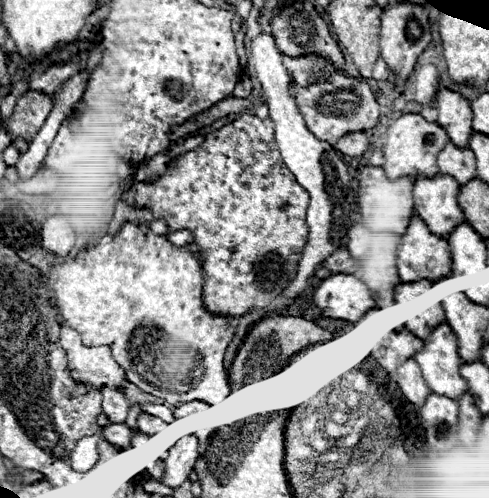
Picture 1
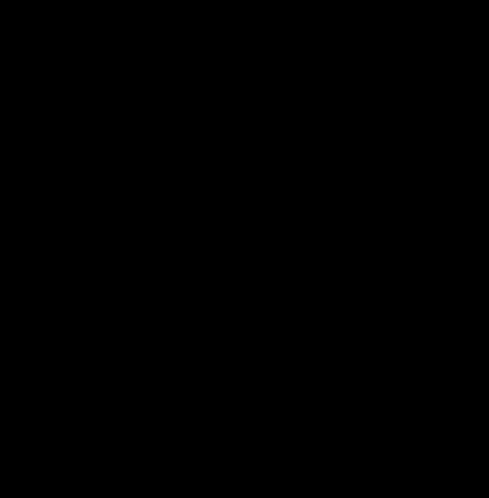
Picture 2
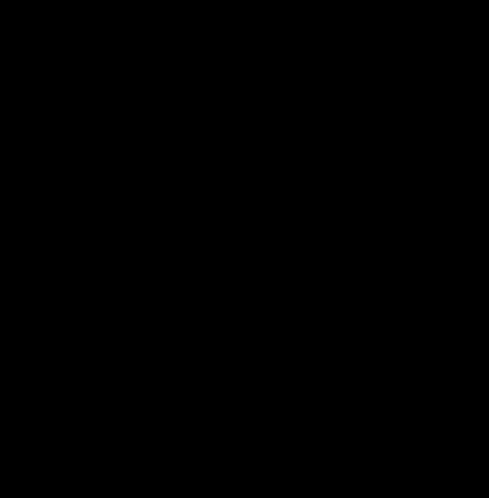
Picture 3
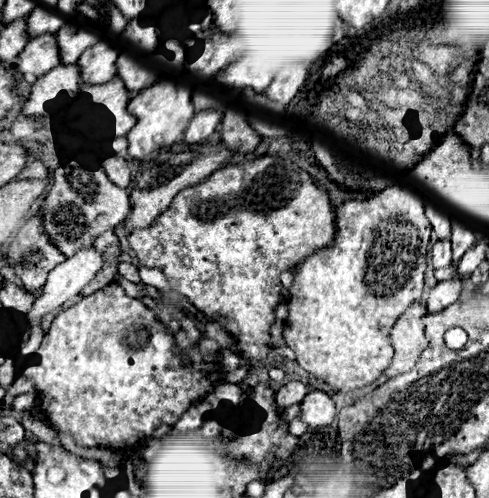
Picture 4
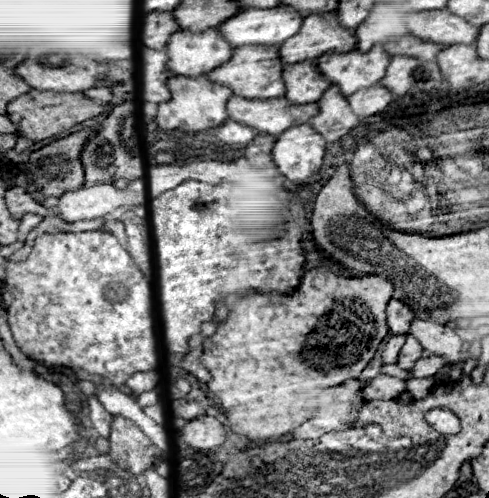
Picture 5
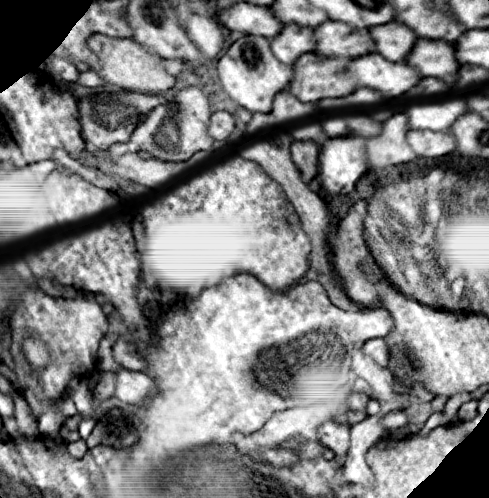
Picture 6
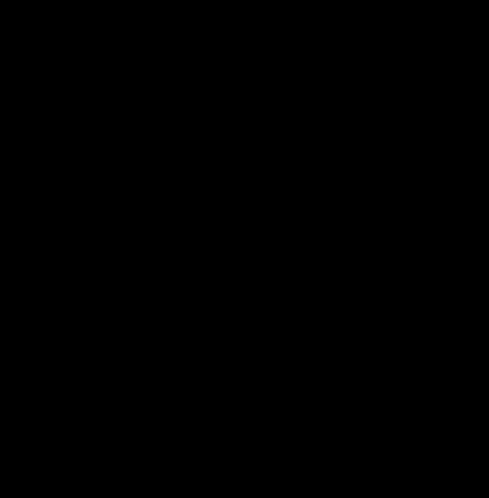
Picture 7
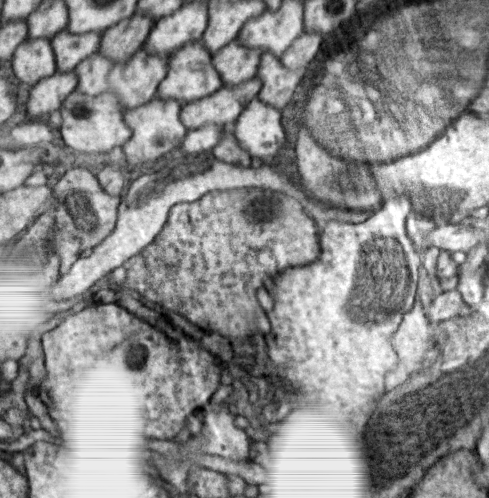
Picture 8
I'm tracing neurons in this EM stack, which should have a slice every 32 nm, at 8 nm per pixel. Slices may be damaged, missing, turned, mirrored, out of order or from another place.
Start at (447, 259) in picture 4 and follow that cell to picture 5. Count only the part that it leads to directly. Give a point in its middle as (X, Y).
(395, 346)

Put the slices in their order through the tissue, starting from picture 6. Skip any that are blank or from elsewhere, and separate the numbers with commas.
6, 8, 1, 5, 4

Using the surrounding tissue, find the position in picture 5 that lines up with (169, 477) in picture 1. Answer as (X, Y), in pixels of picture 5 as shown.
(450, 348)

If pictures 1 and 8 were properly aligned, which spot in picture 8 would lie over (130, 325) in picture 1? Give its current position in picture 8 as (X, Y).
(359, 326)

